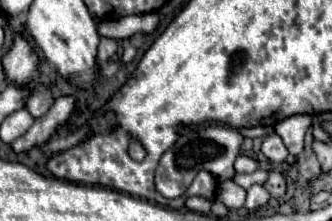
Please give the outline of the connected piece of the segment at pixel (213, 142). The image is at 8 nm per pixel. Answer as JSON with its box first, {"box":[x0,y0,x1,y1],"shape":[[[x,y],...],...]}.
{"box":[156,125,242,199],"shape":[[[218,125],[196,127],[190,133],[180,135],[180,139],[174,143],[174,147],[170,147],[164,153],[164,157],[156,169],[156,189],[168,199],[176,199],[176,197],[184,195],[184,191],[188,189],[188,185],[192,183],[196,173],[202,169],[212,173],[218,181],[232,179],[236,173],[234,161],[240,153],[240,145],[242,145],[242,135],[236,129],[218,127]]]}

